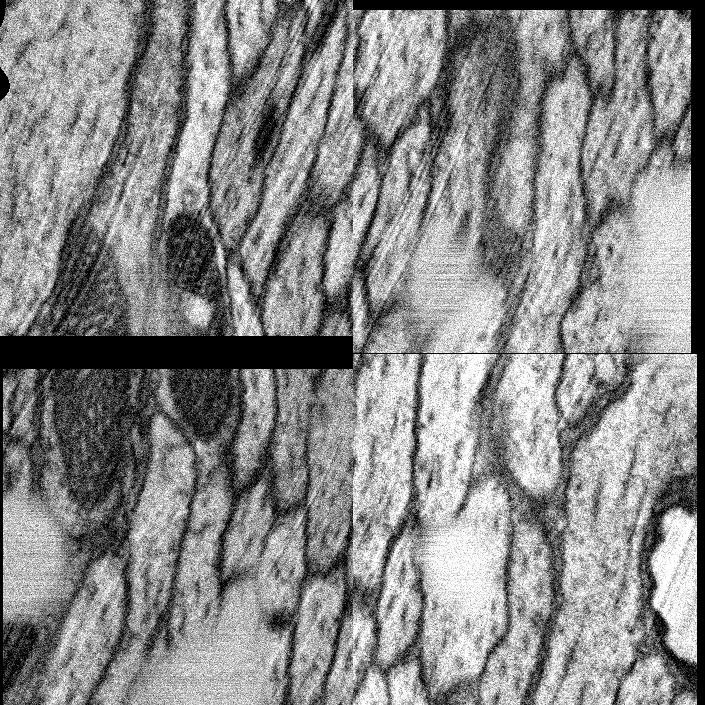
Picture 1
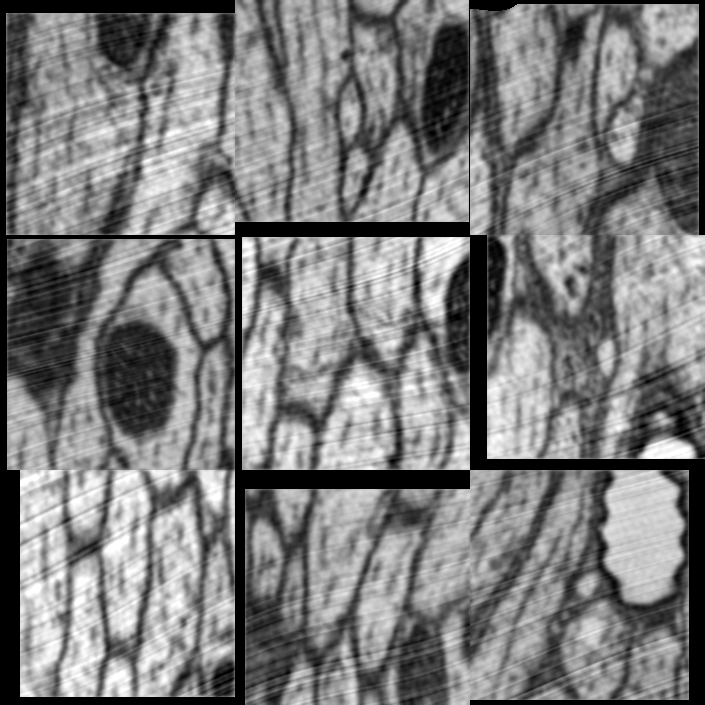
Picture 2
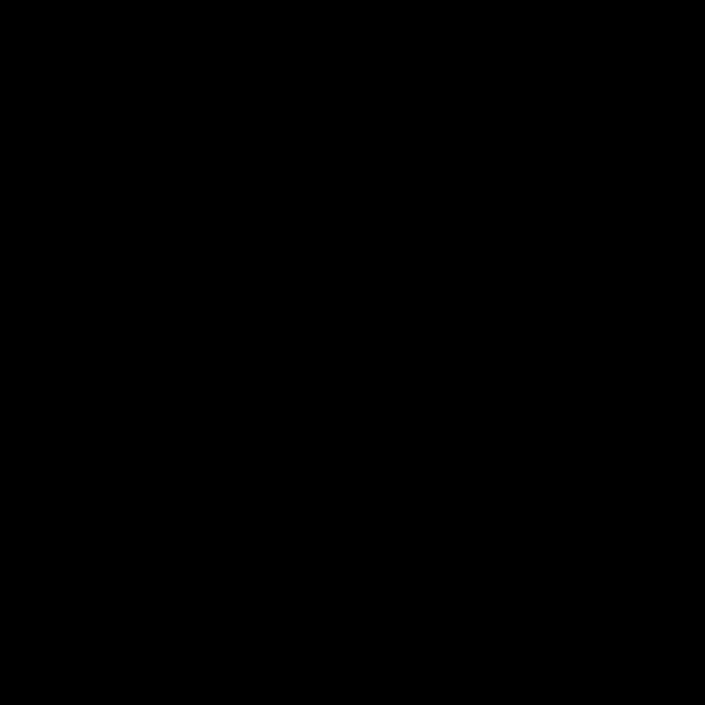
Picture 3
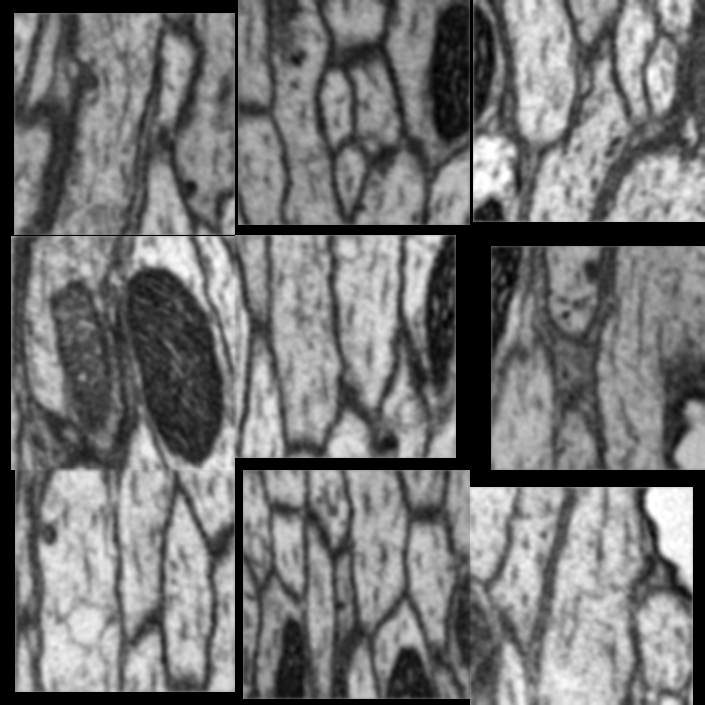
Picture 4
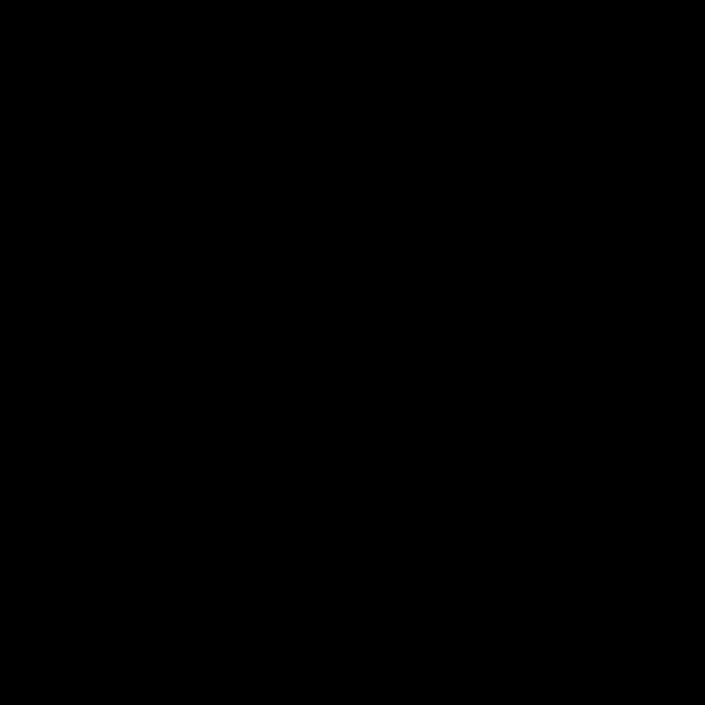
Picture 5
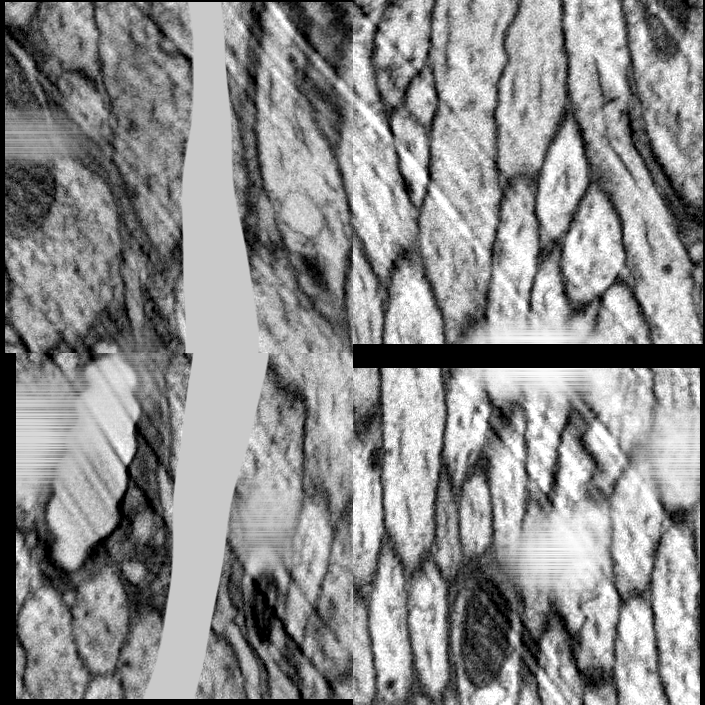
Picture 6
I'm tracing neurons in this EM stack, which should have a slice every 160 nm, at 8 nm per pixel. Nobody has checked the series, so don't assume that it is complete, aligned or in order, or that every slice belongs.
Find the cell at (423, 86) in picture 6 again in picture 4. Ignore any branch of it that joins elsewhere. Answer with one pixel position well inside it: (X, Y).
(334, 96)

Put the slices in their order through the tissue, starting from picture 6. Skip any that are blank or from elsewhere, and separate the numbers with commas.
6, 2, 4, 1

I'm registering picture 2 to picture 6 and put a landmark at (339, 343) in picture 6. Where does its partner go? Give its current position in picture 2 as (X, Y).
(461, 341)

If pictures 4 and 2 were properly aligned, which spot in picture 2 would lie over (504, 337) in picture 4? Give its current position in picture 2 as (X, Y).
(501, 382)

